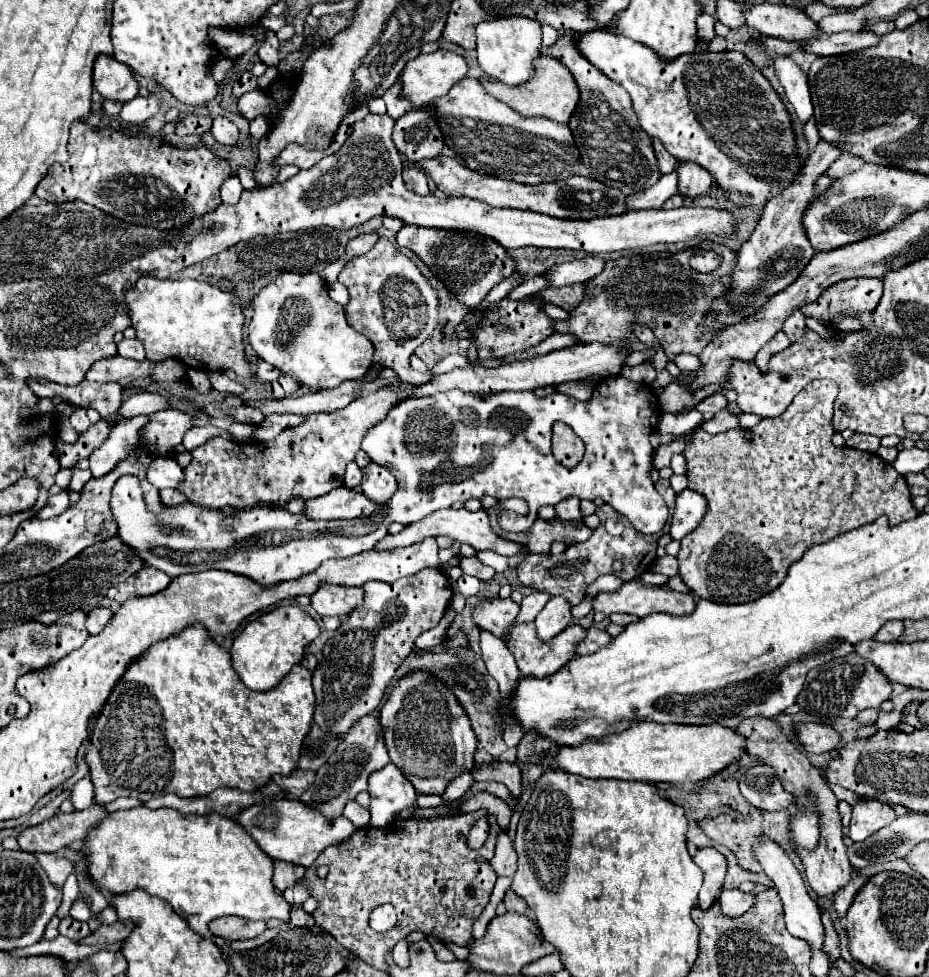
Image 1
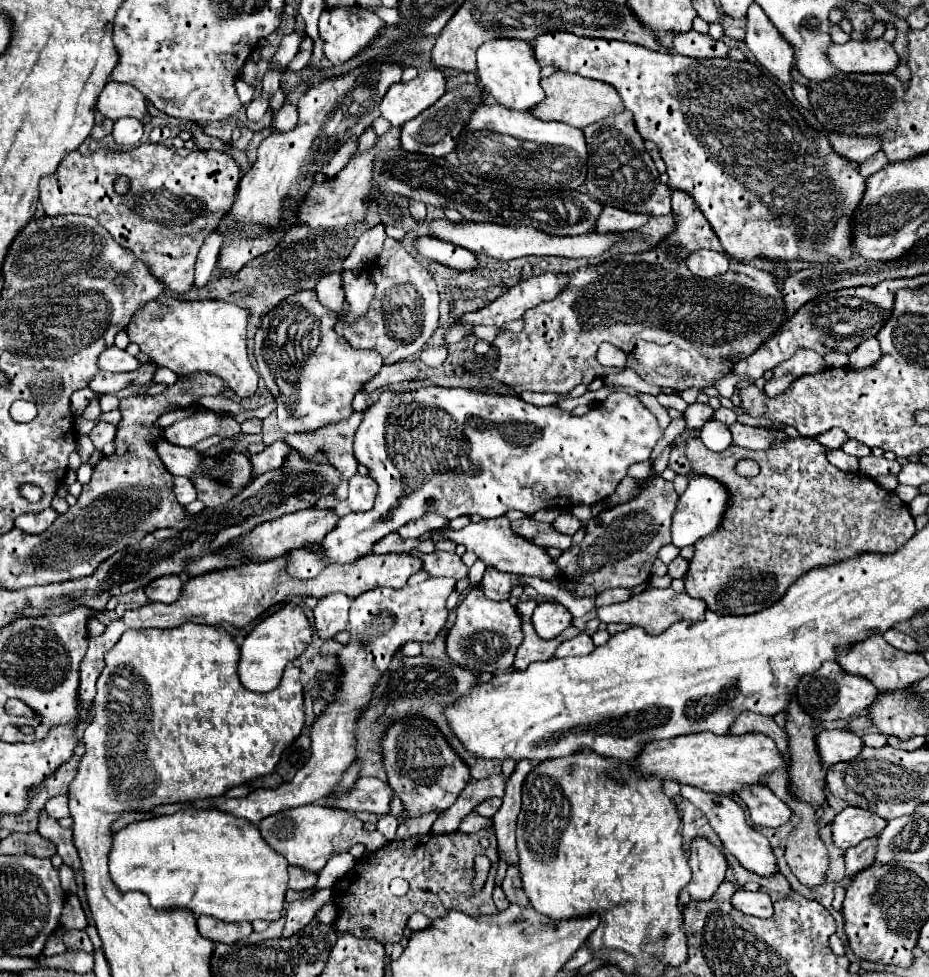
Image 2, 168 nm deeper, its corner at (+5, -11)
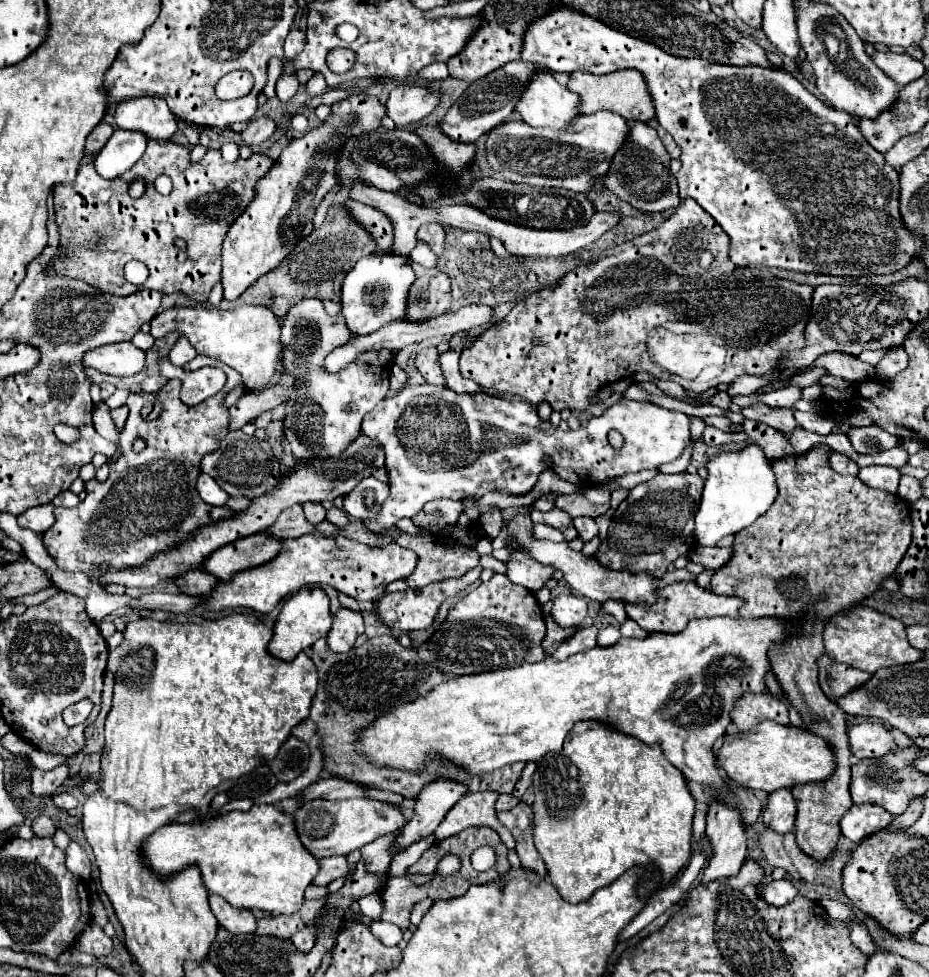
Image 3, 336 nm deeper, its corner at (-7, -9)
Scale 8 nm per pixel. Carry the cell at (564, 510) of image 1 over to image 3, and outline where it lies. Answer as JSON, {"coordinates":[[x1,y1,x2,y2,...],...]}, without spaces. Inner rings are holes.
{"coordinates":[[578,517,574,519,574,527,578,529,578,535,584,543,588,543,590,539,594,539,598,535,598,527,596,521,592,517]]}

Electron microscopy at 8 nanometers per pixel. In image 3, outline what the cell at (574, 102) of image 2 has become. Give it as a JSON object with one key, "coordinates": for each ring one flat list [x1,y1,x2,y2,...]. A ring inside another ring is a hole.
{"coordinates":[[622,69,622,71,608,73,608,75,592,75,592,73,576,71,570,75,568,89,582,97,580,111,584,115,592,115,596,111,608,109,608,111,616,111,618,115,624,115,628,121,642,121,642,123,654,119,654,115,656,115,652,95,648,93,644,75,636,69]]}

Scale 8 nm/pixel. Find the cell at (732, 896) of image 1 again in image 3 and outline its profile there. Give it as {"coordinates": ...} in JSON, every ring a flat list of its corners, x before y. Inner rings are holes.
{"coordinates":[[778,879,778,881,772,881,764,887,764,901,776,905,776,907,784,907,788,905,790,901,794,901,794,897,800,895,800,891,796,889,796,885,790,881,790,879]]}

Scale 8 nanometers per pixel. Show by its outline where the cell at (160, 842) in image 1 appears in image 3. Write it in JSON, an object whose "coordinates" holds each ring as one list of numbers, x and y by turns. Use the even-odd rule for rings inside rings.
{"coordinates":[[254,805,250,811,230,811,216,819,162,827,156,831,156,835,150,835,144,841,142,851,146,863,158,877,166,877,196,863,202,871,204,887,210,893,224,897,232,907,260,909,272,915,292,915,296,909,300,909,304,901,304,889,320,871,318,859,302,845,296,833,294,815,284,813,276,805]]}

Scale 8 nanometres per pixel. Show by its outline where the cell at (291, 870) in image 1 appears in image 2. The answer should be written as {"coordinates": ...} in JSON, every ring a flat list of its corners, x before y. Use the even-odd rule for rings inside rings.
{"coordinates":[[288,867,288,875,290,875,290,879,288,879,288,889,294,889,294,891,310,889,310,887,316,883,316,879,318,879,316,873,308,873,308,871,296,869,296,867]]}

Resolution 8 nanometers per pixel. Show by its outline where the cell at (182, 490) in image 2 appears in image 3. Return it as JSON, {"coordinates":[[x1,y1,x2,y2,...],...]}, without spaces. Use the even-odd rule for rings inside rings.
{"coordinates":[[200,475,198,483,196,483,196,489,200,491,200,497,210,503,210,505,220,505,224,507,226,501,228,501,228,493,220,489,220,485,210,477,210,475]]}

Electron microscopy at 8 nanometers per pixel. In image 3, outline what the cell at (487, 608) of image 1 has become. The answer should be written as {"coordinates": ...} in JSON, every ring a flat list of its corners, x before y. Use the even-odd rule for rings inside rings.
{"coordinates":[[496,573,488,583,480,583,472,593,464,595,458,603,454,603,448,611,446,621,434,631,434,635,416,647,416,655,430,667,446,673,446,675,472,675,492,671,496,667,518,667,522,663,534,663,546,659,546,651,542,647,544,639,544,617,542,609,532,591,522,585,512,583,506,575]]}

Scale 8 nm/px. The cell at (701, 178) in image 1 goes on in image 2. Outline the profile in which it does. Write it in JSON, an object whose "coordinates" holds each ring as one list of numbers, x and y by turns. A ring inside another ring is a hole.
{"coordinates":[[672,191,672,215,676,219,676,231,664,239,658,249,638,255,618,255,602,265,588,265,572,271,572,281,560,297,540,303,524,313,522,319,526,325,520,333,502,331,492,343,498,353,498,367,492,375,500,383,512,387,518,395,522,391,570,393,580,383,588,385,596,375,622,371,602,367,596,361,598,345,608,341,626,353,626,367,634,369,646,383,684,391,688,387,708,387,714,379,730,373,732,365,724,365,724,357,736,357,736,353,746,357,748,353,754,353,784,319,784,303,776,279,750,263,742,263,742,269,728,269,728,273,718,279,694,281,698,277,684,265,686,257,698,249,724,249,708,219,686,191]]}

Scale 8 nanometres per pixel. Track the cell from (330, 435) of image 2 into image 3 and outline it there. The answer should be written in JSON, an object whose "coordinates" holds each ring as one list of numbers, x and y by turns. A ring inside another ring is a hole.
{"coordinates":[[332,508,326,514,326,520,339,526,344,527,349,523,349,519,343,510]]}

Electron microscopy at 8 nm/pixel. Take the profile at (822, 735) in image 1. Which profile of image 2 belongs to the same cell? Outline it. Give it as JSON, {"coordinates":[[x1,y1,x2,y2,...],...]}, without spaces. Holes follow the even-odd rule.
{"coordinates":[[830,729,816,735,816,749,824,767,854,759,860,753,860,747,864,747,862,739,850,731]]}

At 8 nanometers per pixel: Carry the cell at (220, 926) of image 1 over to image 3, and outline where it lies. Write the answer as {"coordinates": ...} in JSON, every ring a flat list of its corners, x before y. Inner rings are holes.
{"coordinates":[[210,895,210,907,212,913,218,919,220,927,226,927,230,933,254,933,256,931,256,919,248,909,236,909,228,905,228,901,220,899,218,895]]}

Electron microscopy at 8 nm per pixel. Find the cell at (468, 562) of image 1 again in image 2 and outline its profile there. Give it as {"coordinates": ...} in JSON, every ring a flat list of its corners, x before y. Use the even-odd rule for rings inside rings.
{"coordinates":[[410,551,410,553,424,561,424,569,432,577,452,577,452,579,468,577,468,567,462,563,462,559,456,553,448,553,448,551,434,551,430,555,418,551]]}

